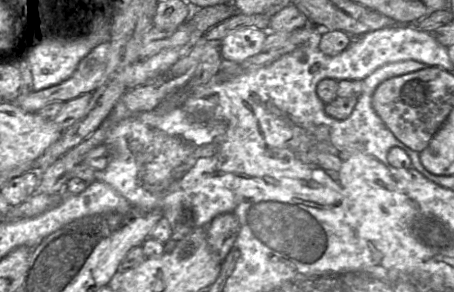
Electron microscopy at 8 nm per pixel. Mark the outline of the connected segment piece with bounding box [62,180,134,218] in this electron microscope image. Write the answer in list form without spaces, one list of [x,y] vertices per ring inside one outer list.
[[[101,180],[92,182],[80,194],[69,193],[68,197],[63,197],[62,202],[73,204],[75,217],[79,218],[103,212],[134,211],[133,205],[121,193]]]

